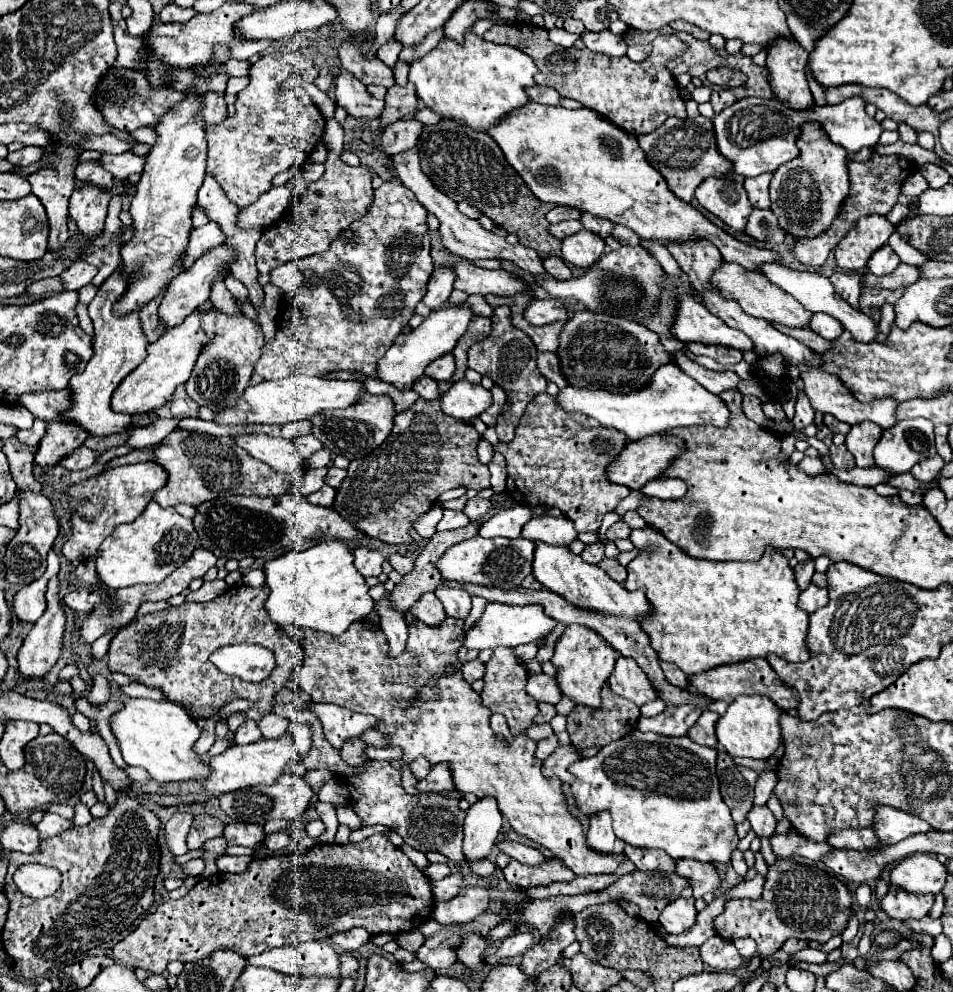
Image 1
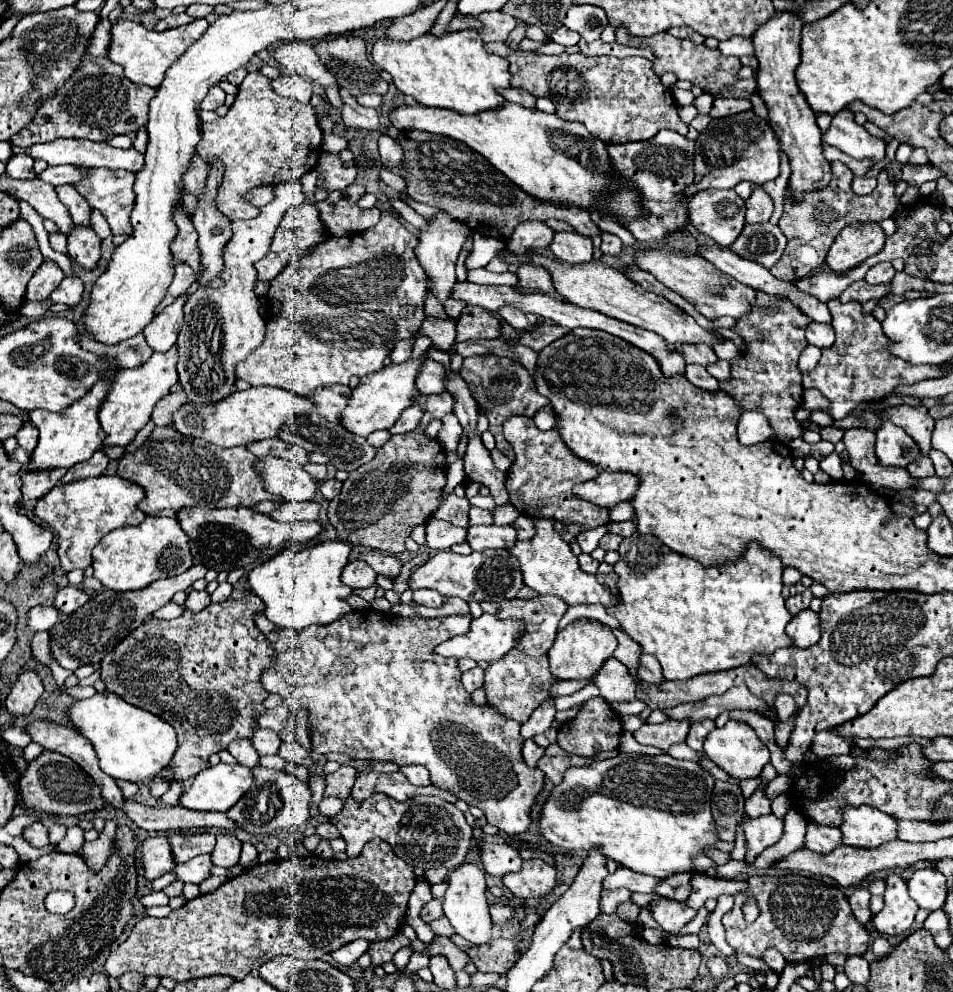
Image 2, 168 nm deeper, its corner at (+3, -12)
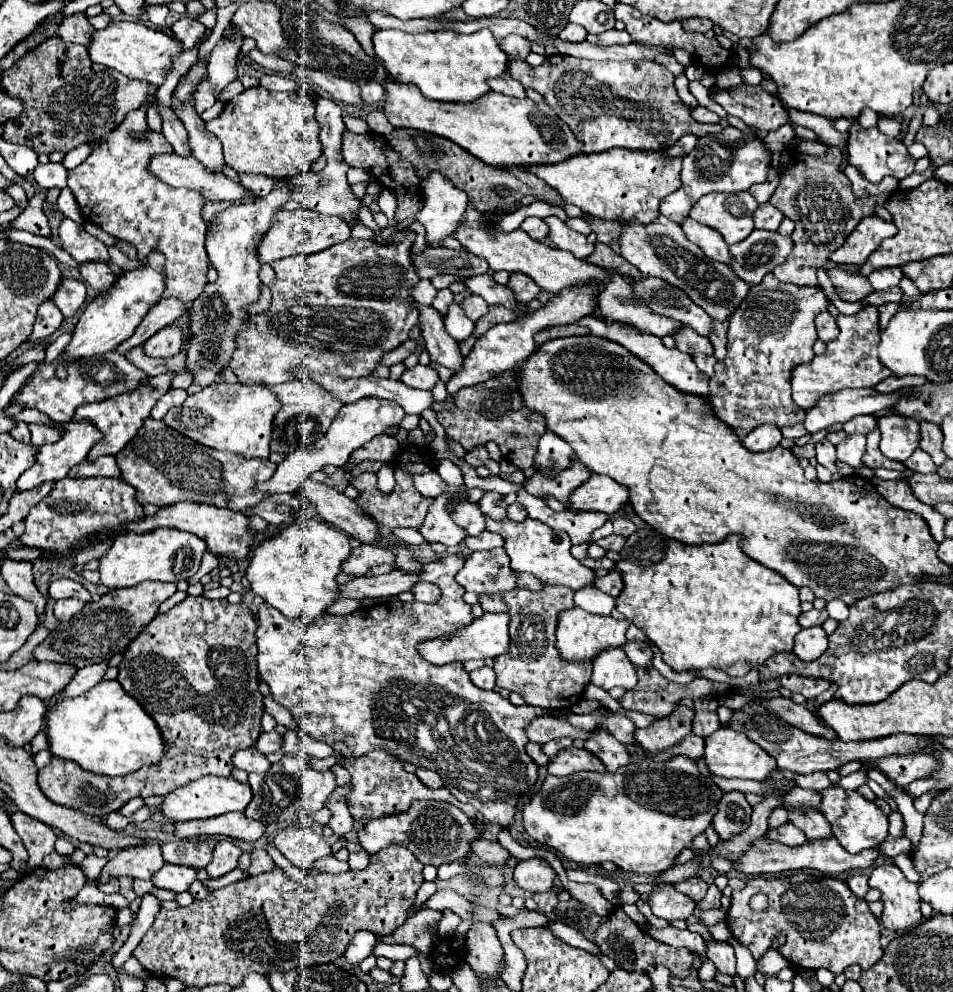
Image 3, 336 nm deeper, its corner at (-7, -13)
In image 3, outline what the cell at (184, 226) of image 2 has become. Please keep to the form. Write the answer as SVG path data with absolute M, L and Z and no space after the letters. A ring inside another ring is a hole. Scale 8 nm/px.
M133 111L119 129L99 139L99 145L93 147L93 153L79 167L69 171L67 187L81 205L83 217L109 235L133 243L141 261L153 249L163 251L167 257L167 287L163 297L179 295L179 299L191 305L207 285L211 265L205 249L207 221L201 215L207 199L203 199L199 191L175 189L159 181L147 169L147 159L155 153L171 153L171 145L163 133L155 133L147 127L145 111Z

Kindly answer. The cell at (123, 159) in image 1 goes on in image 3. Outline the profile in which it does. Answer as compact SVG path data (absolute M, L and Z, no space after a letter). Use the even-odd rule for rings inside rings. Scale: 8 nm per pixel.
M47 163L47 165L39 165L35 169L35 181L37 185L45 187L45 189L65 189L67 187L67 175L69 171L65 169L63 163Z

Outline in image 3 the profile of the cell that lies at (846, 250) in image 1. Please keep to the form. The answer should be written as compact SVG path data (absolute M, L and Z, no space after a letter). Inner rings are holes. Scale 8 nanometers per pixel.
M877 215L865 217L845 239L845 243L831 255L831 261L839 265L863 265L867 257L877 251L881 241L893 237L895 233L897 227L891 221L883 221Z

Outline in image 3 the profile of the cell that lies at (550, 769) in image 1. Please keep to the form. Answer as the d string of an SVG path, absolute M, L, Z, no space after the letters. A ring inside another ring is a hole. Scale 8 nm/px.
M577 747L561 749L557 753L557 757L549 763L547 769L549 769L551 775L557 775L557 777L571 775L571 773L577 773L577 771L597 771L597 773L605 771L599 757L595 757L587 749L577 749Z

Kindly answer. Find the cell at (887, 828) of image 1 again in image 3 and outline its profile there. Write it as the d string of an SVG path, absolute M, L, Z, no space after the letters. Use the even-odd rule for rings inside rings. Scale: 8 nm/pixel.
M829 787L823 793L823 803L821 803L821 813L833 827L835 839L849 851L849 853L859 853L863 849L873 849L879 847L887 839L887 815L871 801L863 799L855 791L845 791L841 787Z

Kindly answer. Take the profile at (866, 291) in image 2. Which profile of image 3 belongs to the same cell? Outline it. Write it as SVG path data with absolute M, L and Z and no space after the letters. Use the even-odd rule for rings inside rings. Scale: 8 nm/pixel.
M835 267L829 269L827 273L829 273L831 281L833 281L833 287L837 289L837 295L843 301L861 301L861 299L865 299L867 295L873 293L873 287L867 281L867 277L845 273L845 271L835 269Z

